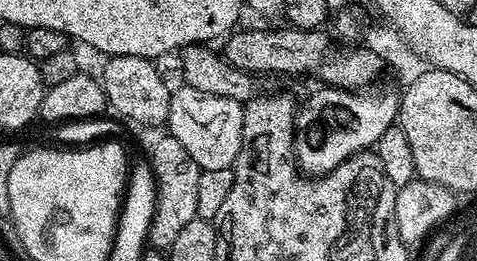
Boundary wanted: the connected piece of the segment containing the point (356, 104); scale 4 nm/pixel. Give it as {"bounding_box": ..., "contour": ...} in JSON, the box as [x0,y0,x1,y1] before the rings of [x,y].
{"bounding_box":[296,87,400,178],"contour":[[[317,87],[317,92],[308,100],[308,105],[301,107],[297,117],[296,162],[301,173],[313,178],[326,176],[342,162],[354,154],[375,149],[378,138],[386,134],[388,128],[397,123],[400,110],[400,96],[397,93],[384,92],[381,96],[371,96],[368,90],[349,90],[347,88]]]}

